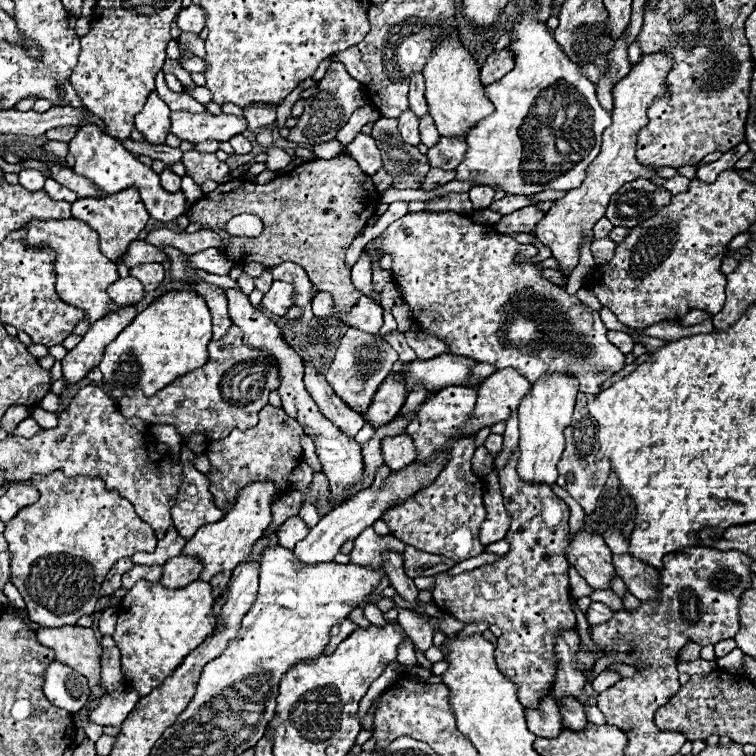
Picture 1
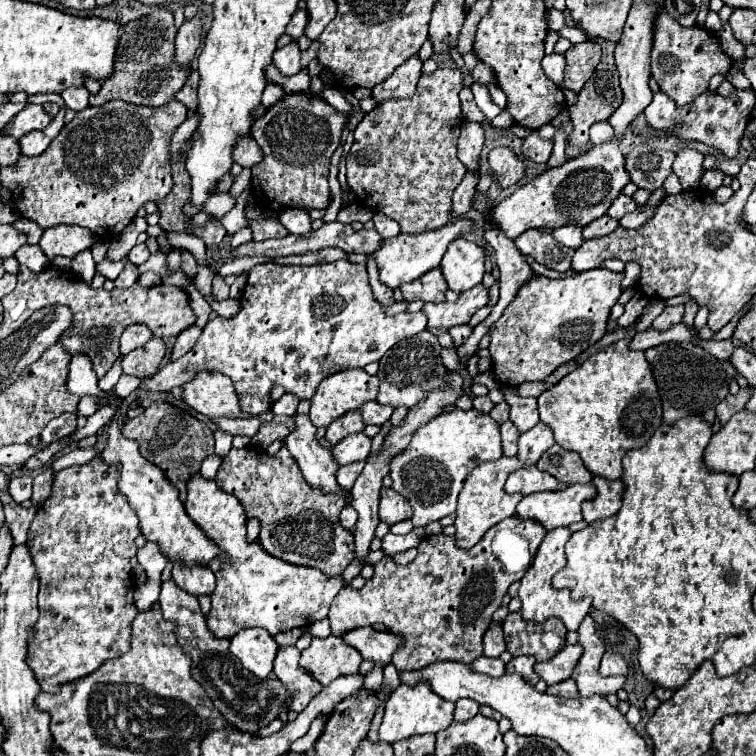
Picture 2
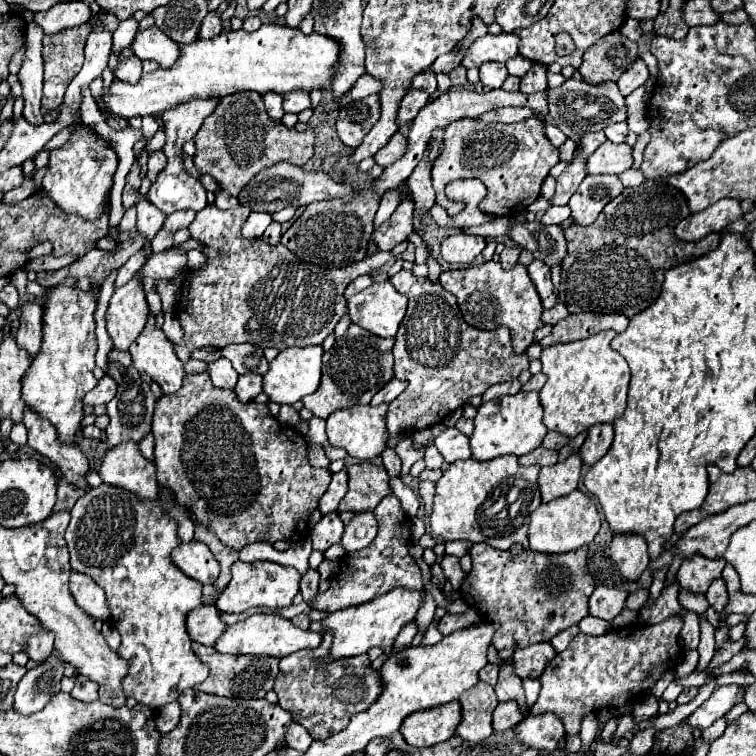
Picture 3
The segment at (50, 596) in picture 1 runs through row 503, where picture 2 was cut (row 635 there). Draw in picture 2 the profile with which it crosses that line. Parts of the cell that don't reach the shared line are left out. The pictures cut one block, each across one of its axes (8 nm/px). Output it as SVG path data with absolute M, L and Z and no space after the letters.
M100 458L56 472L52 494L42 504L28 530L26 546L40 580L40 618L36 622L36 636L28 644L28 664L46 692L56 692L60 684L74 682L94 672L108 658L116 658L130 650L130 624L138 614L132 598L136 586L130 574L130 558L138 550L134 540L142 532L134 508L128 504L126 496L118 492L120 474L116 472L116 468L104 464Z

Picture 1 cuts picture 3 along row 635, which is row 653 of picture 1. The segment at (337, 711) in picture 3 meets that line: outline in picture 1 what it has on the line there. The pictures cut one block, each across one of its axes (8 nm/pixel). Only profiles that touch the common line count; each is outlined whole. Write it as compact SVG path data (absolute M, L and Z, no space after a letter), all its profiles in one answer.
M346 618L344 622L332 626L332 630L330 630L330 642L328 642L326 648L324 648L324 654L332 654L332 650L336 650L336 646L338 646L344 638L348 638L348 634L352 634L352 630L356 630L356 624L350 622L348 618Z

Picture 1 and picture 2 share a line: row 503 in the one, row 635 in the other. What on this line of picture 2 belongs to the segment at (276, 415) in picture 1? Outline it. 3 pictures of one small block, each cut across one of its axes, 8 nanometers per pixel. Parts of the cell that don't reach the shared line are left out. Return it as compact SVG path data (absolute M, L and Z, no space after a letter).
M196 474L188 482L188 500L184 506L188 516L226 554L226 560L216 558L210 564L210 570L216 576L216 588L212 592L212 608L206 620L216 638L232 638L236 632L252 626L266 628L274 636L326 618L332 598L344 586L342 576L328 578L316 568L294 566L268 556L268 552L260 548L258 540L248 540L248 516L242 504L236 500L236 496L222 492L214 480L204 480L200 474Z

